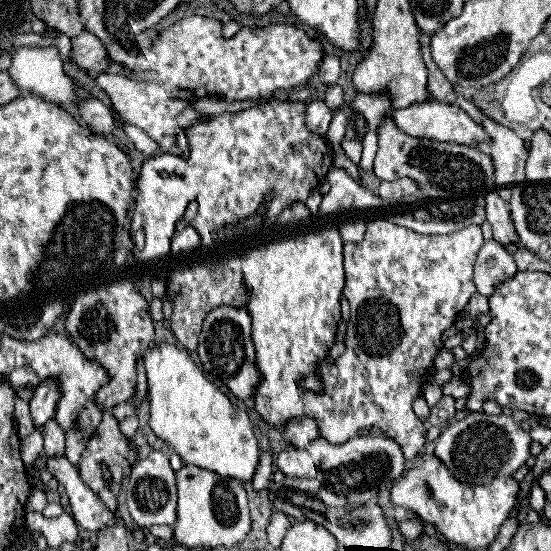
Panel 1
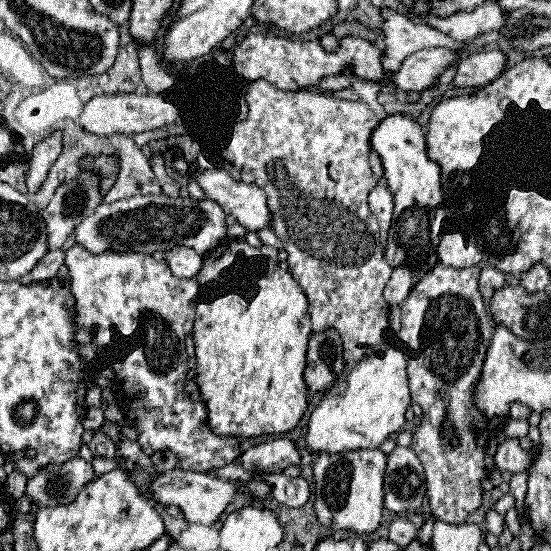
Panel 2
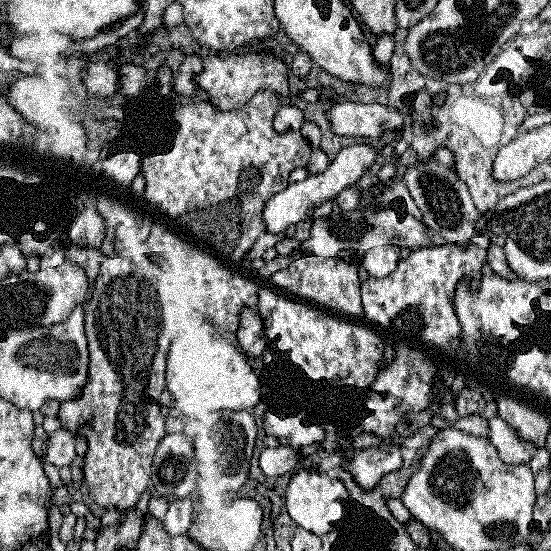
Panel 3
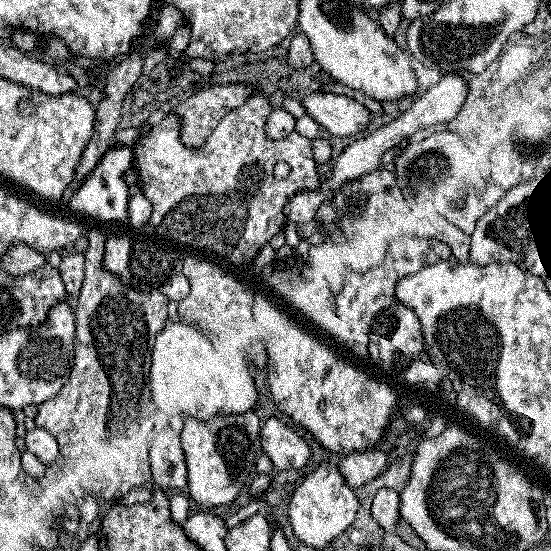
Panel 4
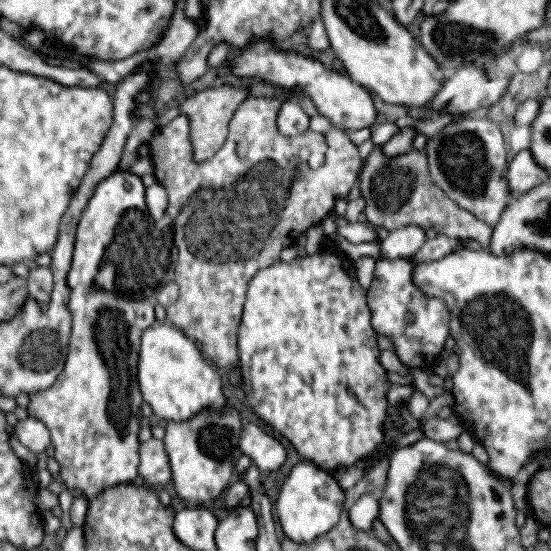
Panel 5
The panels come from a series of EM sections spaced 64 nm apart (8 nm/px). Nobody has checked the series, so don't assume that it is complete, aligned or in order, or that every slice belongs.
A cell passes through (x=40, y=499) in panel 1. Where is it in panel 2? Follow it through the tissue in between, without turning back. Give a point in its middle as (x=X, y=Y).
(x=518, y=482)

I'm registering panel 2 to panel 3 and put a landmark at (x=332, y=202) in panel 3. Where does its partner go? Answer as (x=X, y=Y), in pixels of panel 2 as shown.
(x=191, y=193)

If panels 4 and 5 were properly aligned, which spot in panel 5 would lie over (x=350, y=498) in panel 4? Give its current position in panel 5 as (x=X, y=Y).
(x=334, y=501)

